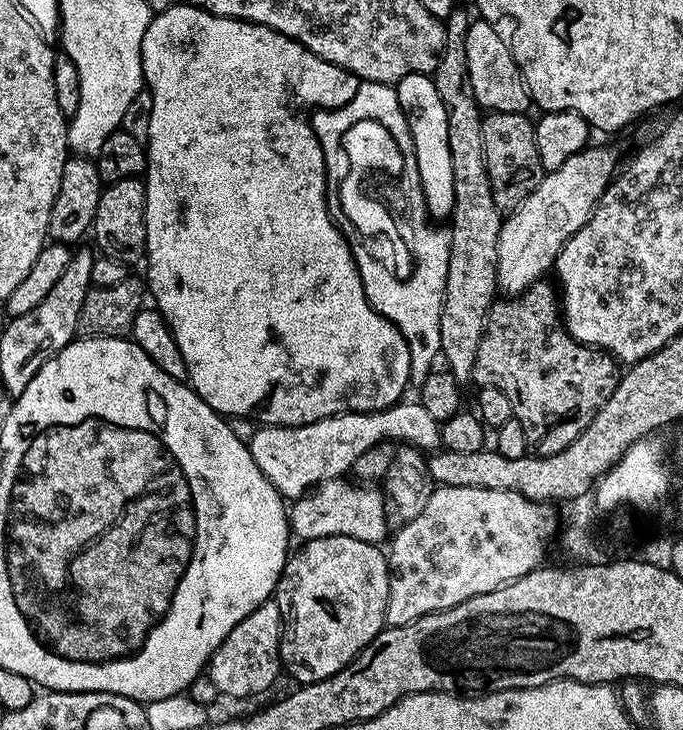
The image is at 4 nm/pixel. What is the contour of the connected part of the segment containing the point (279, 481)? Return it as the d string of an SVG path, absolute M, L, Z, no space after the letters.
M418 400L406 401L397 401L382 411L340 413L300 427L257 427L250 445L252 457L260 473L281 496L293 500L313 486L343 477L361 454L376 443L405 442L424 452L437 451L441 447L439 421L432 418Z

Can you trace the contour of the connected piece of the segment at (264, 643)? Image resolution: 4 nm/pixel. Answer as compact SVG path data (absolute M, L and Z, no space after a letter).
M269 598L259 604L253 612L246 614L224 641L206 665L206 678L214 682L217 693L224 696L256 696L264 692L279 676L280 639L284 629L285 613L275 599Z

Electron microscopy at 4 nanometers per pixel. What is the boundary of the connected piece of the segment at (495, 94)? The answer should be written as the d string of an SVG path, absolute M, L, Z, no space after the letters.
M476 18L469 23L466 30L466 67L470 69L470 90L474 90L474 98L485 113L527 113L533 107L532 96L519 66L514 62L514 54L510 54L510 46L506 46L502 34L498 34L490 22Z

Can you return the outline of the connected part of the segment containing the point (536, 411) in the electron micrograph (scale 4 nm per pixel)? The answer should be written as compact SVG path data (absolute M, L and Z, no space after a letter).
M545 282L532 284L524 292L515 298L500 298L493 303L492 309L488 312L488 326L478 346L478 358L474 358L474 370L472 371L472 380L477 385L486 388L497 388L510 398L512 415L526 430L526 442L529 449L538 456L553 456L586 426L598 414L598 410L614 394L616 381L618 379L618 364L615 359L609 358L604 354L596 354L593 360L588 360L584 364L584 372L568 372L568 344L569 337L562 327L562 316L558 311L558 292L555 287L552 288Z

